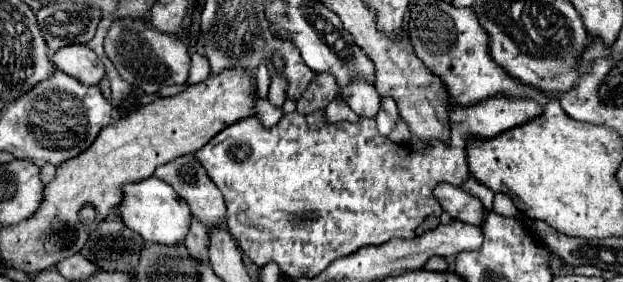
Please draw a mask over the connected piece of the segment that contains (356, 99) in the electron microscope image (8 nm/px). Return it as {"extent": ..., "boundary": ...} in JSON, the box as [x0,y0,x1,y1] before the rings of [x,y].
{"extent":[342,80,382,118],"boundary":[[[354,80],[350,88],[342,92],[344,102],[362,118],[376,118],[376,114],[382,108],[382,98],[378,96],[376,88],[368,84],[366,80]]]}

